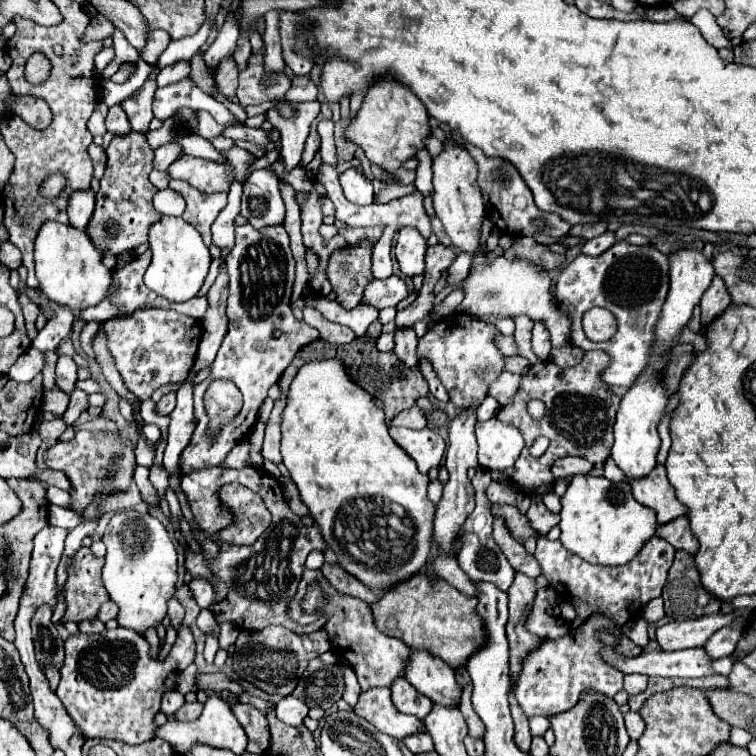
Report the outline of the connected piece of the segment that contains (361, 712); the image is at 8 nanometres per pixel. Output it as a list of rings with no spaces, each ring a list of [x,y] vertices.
[[[374,688],[374,690],[364,690],[358,698],[358,704],[354,708],[358,716],[366,718],[370,724],[374,724],[380,732],[390,734],[394,738],[406,738],[414,732],[426,730],[422,720],[400,714],[392,700],[390,700],[390,688]]]

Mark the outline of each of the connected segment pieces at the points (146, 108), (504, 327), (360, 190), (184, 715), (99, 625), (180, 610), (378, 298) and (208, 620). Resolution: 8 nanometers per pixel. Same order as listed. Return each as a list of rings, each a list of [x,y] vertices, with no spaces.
[[[146,80],[144,86],[132,94],[130,98],[126,98],[122,102],[122,108],[130,120],[130,126],[134,132],[146,134],[148,132],[148,124],[154,118],[152,114],[152,98],[156,92],[156,82],[154,80]]]
[[[480,318],[480,320],[486,320],[486,322],[492,322],[498,326],[498,330],[504,334],[504,336],[514,336],[514,322],[504,318],[504,320],[496,320],[496,318]]]
[[[348,168],[346,172],[342,172],[340,184],[350,202],[354,202],[354,204],[372,204],[374,202],[372,184],[366,182],[364,176],[356,168]]]
[[[192,702],[192,704],[184,704],[178,712],[176,712],[176,718],[178,720],[196,720],[200,714],[202,714],[202,708],[204,704],[202,702]]]
[[[94,618],[94,620],[80,622],[78,628],[80,628],[80,632],[84,632],[84,634],[100,634],[100,632],[104,630],[104,622],[98,620],[98,618]]]
[[[176,596],[170,598],[170,602],[168,602],[168,616],[170,616],[174,628],[178,628],[180,622],[182,622],[182,618],[184,618],[184,606],[180,604],[180,600]]]
[[[390,276],[384,280],[372,280],[370,286],[364,290],[362,302],[374,304],[376,308],[386,308],[386,306],[396,306],[400,300],[406,300],[412,292],[408,290],[406,282],[400,276]]]
[[[202,609],[196,620],[197,626],[205,633],[211,633],[218,638],[219,624],[216,623],[212,612],[209,609]]]

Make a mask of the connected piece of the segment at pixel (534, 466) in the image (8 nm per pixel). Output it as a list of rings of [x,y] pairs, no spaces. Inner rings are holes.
[[[602,350],[586,352],[584,360],[574,368],[558,368],[554,362],[542,362],[536,366],[530,366],[526,374],[522,374],[520,390],[514,396],[514,402],[500,408],[498,418],[502,422],[510,422],[512,426],[518,426],[522,430],[522,438],[526,440],[526,448],[522,450],[520,458],[516,460],[514,468],[516,474],[512,476],[520,486],[536,488],[540,484],[548,484],[554,480],[550,466],[562,458],[562,456],[574,456],[586,458],[588,462],[606,462],[612,450],[612,426],[616,418],[616,408],[620,398],[610,392],[608,384],[602,382],[602,370],[610,364],[610,356]],[[528,400],[542,400],[546,404],[546,416],[540,422],[532,422],[532,418],[526,412]],[[584,426],[592,434],[584,434]],[[536,436],[548,436],[550,448],[540,456],[532,458],[528,448],[534,442]]]

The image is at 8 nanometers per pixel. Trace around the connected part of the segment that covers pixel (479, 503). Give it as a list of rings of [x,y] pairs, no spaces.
[[[478,468],[476,476],[472,478],[472,486],[476,490],[476,508],[468,514],[466,522],[462,524],[462,530],[458,532],[458,540],[462,542],[462,548],[458,550],[458,562],[460,568],[472,578],[472,580],[484,580],[484,582],[492,582],[496,584],[500,590],[508,590],[508,586],[512,584],[514,578],[514,568],[510,566],[508,558],[502,554],[502,550],[498,550],[498,544],[492,538],[492,520],[494,516],[490,514],[490,500],[486,496],[486,488],[490,486],[492,476],[488,470]]]

